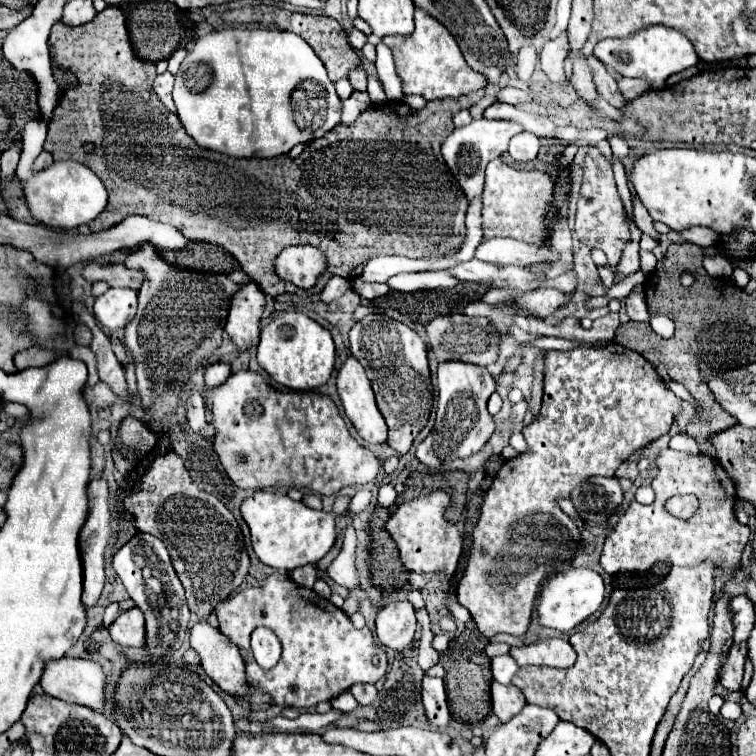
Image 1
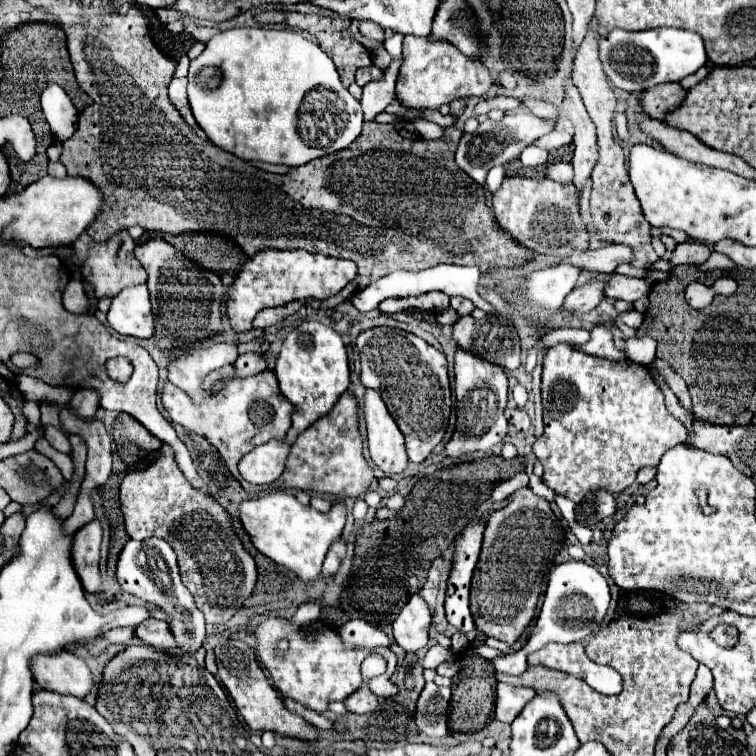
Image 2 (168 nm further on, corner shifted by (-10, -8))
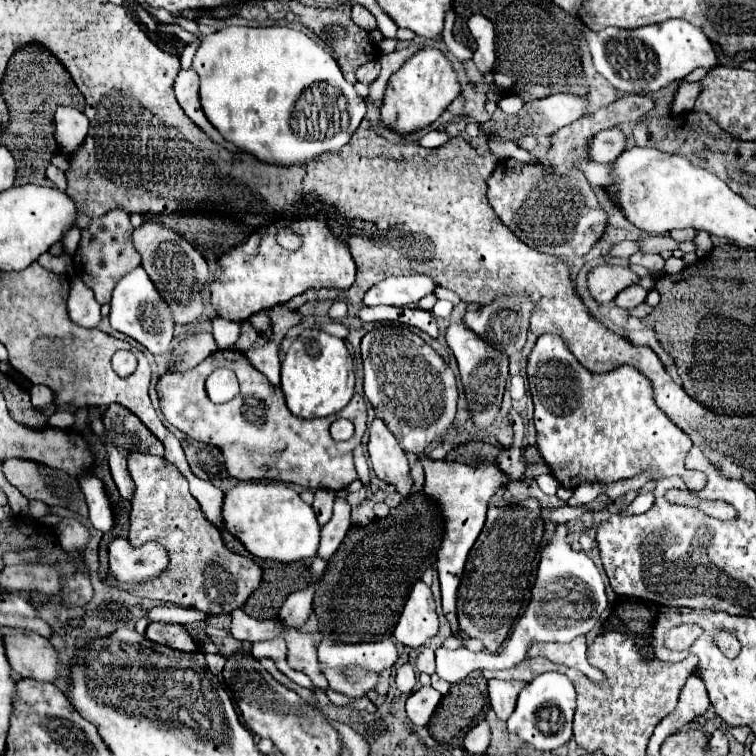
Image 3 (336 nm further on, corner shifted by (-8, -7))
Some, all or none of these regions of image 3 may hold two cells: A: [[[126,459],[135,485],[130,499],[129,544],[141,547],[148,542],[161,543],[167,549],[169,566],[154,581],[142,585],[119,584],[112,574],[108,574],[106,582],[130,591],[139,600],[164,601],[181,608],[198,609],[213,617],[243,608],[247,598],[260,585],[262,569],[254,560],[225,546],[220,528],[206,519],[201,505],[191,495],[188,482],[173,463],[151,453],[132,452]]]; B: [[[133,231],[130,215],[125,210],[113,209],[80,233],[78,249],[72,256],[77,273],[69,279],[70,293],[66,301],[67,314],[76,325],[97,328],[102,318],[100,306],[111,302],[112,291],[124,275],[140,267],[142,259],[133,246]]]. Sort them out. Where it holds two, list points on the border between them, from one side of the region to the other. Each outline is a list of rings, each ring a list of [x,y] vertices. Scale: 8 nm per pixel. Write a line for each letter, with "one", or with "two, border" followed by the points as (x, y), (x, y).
A: one
B: two, border (74, 276), (79, 277), (86, 284), (100, 305)

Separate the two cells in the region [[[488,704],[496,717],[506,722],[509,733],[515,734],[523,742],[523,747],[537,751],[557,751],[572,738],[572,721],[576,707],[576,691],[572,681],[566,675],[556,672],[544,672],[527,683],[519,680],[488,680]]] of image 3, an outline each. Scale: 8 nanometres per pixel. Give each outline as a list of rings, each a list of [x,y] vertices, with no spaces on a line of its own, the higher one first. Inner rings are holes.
[[[544,672],[527,683],[517,699],[515,710],[507,719],[509,733],[515,734],[523,742],[523,747],[536,749],[537,751],[557,751],[572,738],[572,721],[576,707],[576,691],[572,681],[566,675],[556,672]]]
[[[488,680],[488,704],[503,722],[511,717],[515,710],[517,699],[527,682],[519,680]]]

